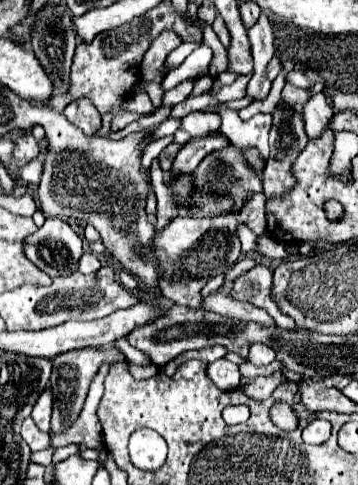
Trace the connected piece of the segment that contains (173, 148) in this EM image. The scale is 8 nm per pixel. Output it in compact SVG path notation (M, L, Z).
M170 143L170 145L160 153L160 165L162 165L162 169L164 169L164 171L168 171L168 169L172 167L172 161L174 161L174 157L176 157L178 149L180 149L180 145Z

